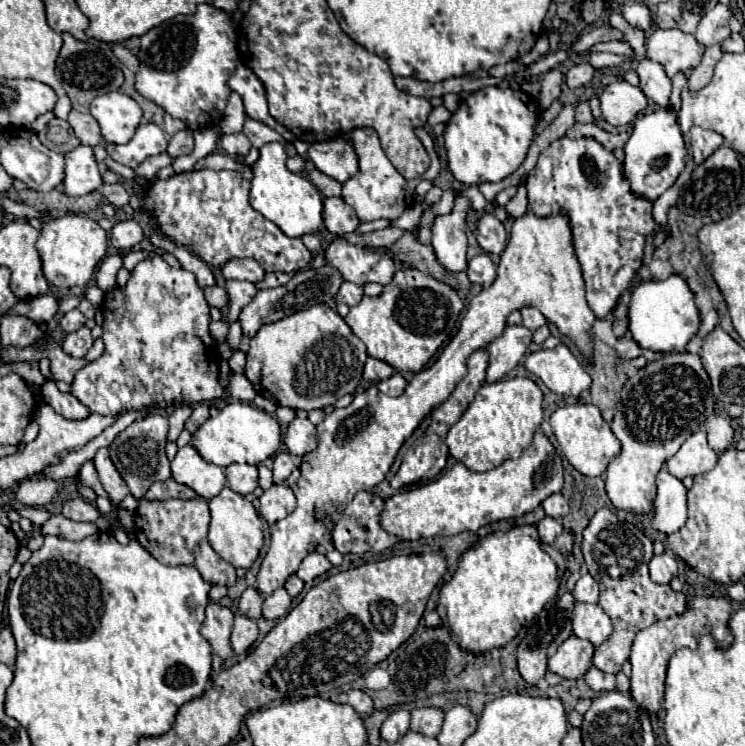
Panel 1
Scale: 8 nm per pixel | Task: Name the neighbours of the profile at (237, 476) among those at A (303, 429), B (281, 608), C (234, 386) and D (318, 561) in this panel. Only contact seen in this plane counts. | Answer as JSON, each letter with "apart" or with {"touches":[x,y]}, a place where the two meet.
{"A":"apart","B":"apart","C":"apart","D":"apart"}

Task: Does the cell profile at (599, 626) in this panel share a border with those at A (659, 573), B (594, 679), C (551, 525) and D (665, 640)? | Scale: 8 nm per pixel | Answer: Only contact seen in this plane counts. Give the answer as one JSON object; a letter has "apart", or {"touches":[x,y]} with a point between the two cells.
{"A":"apart","B":"apart","C":"apart","D":"apart"}

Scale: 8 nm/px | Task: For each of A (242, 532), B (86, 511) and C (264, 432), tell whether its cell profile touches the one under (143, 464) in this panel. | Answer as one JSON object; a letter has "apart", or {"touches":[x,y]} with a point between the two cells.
{"A":"apart","B":"apart","C":"apart"}

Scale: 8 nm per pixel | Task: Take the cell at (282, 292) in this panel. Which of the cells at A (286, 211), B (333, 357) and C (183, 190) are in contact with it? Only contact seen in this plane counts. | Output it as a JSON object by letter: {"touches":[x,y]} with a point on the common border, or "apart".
{"A":"apart","B":{"touches":[290,314]},"C":{"touches":[301,270]}}

